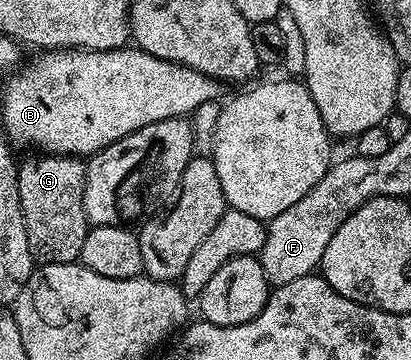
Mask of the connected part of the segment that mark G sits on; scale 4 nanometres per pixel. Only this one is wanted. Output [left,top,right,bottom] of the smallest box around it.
[18,153,88,265]

